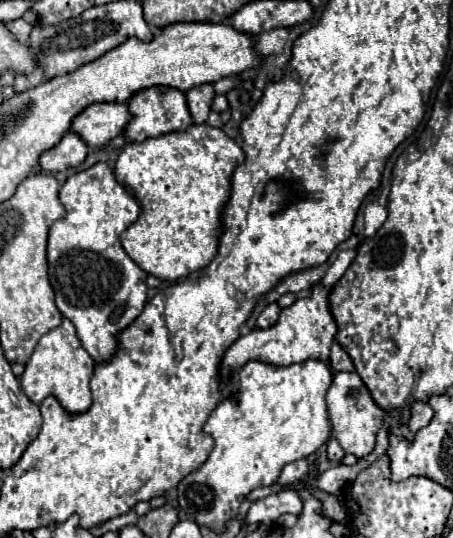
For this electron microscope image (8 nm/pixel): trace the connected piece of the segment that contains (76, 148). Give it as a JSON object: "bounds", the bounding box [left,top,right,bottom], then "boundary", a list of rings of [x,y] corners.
{"bounds":[38,132,88,172],"boundary":[[[66,132],[62,140],[56,144],[56,148],[50,148],[40,154],[38,164],[44,172],[62,172],[68,168],[76,168],[80,162],[84,162],[88,154],[88,146],[82,142],[82,138],[74,132]]]}

